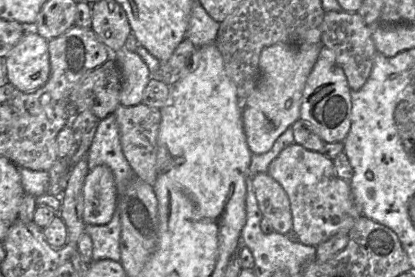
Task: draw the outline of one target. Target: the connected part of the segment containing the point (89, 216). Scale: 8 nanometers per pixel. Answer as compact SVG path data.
M106 165L90 170L83 186L83 221L85 224L105 225L117 208L115 178Z

